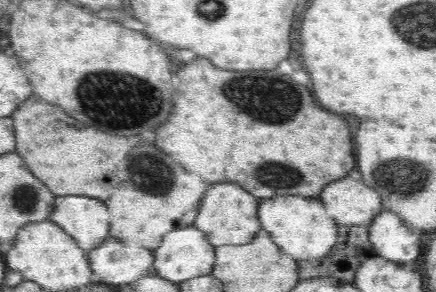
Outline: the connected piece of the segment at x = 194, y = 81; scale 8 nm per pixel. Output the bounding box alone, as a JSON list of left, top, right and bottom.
[156,57,356,199]

